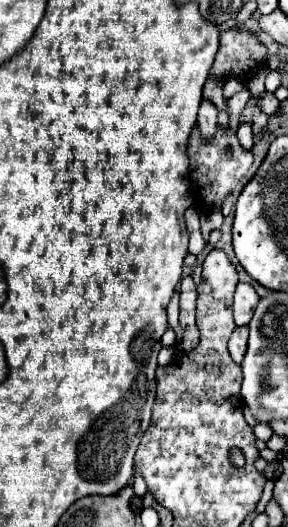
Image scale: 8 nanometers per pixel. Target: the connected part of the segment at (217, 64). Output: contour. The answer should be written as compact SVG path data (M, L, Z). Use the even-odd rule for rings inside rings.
M231 28L221 34L221 46L215 56L211 76L249 80L259 64L265 62L265 54L267 48L257 38L245 30Z

